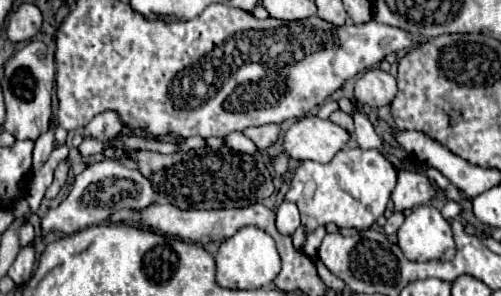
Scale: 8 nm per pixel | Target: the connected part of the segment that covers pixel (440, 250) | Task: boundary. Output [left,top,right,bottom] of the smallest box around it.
[398,205,456,261]

